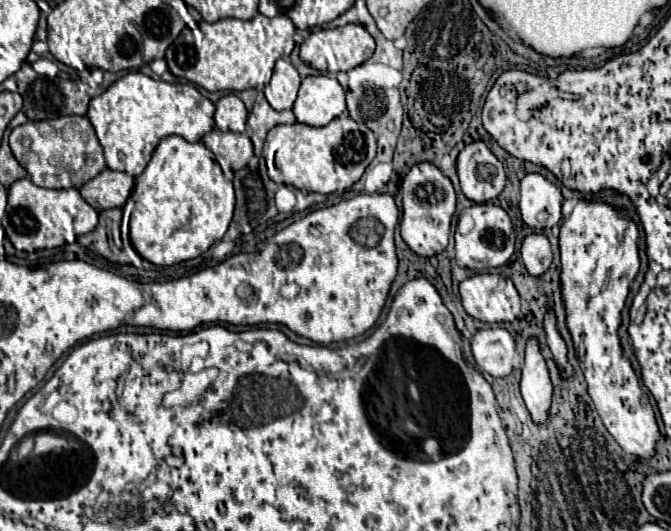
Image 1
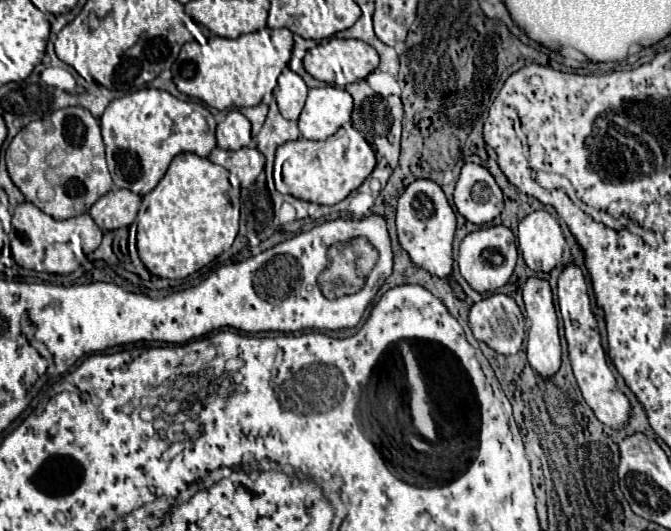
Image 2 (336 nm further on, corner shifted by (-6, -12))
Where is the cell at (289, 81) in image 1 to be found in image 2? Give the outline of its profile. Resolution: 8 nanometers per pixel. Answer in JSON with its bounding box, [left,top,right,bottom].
[273,68,307,120]

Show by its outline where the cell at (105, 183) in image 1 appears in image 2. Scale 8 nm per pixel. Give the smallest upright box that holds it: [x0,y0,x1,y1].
[89,188,141,230]

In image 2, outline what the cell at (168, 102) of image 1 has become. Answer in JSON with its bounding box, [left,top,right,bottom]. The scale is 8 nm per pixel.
[99,88,215,196]

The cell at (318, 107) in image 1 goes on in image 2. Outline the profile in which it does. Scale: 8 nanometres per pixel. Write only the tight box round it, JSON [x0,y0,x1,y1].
[299,86,353,140]

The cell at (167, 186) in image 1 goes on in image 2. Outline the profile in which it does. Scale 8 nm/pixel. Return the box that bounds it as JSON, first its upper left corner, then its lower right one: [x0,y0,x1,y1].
[135,147,265,278]

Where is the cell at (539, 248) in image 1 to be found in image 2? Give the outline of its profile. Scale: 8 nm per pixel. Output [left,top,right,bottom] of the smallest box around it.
[523,276,561,378]

